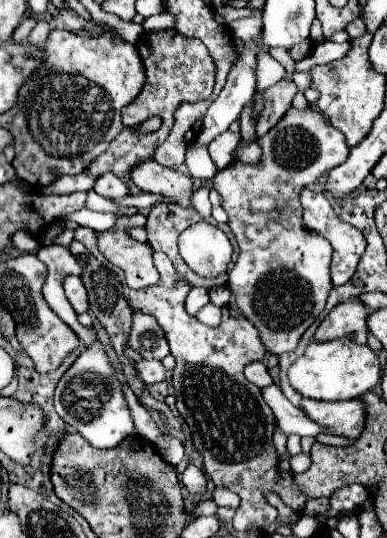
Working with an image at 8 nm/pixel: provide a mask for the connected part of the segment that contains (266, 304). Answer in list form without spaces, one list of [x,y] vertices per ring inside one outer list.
[[[290,106],[286,116],[282,116],[282,120],[268,134],[258,138],[258,144],[262,146],[262,158],[258,164],[232,162],[228,168],[216,172],[212,184],[222,196],[222,208],[228,214],[228,226],[240,246],[240,256],[234,268],[228,272],[228,286],[236,296],[236,304],[242,314],[258,330],[264,348],[280,356],[298,346],[298,340],[306,328],[324,310],[328,292],[332,290],[330,242],[304,226],[300,192],[310,182],[316,182],[324,172],[342,164],[350,150],[342,134],[338,134],[338,130],[334,130],[334,126],[330,126],[330,122],[326,122],[324,116],[310,106],[306,110],[296,110]]]

